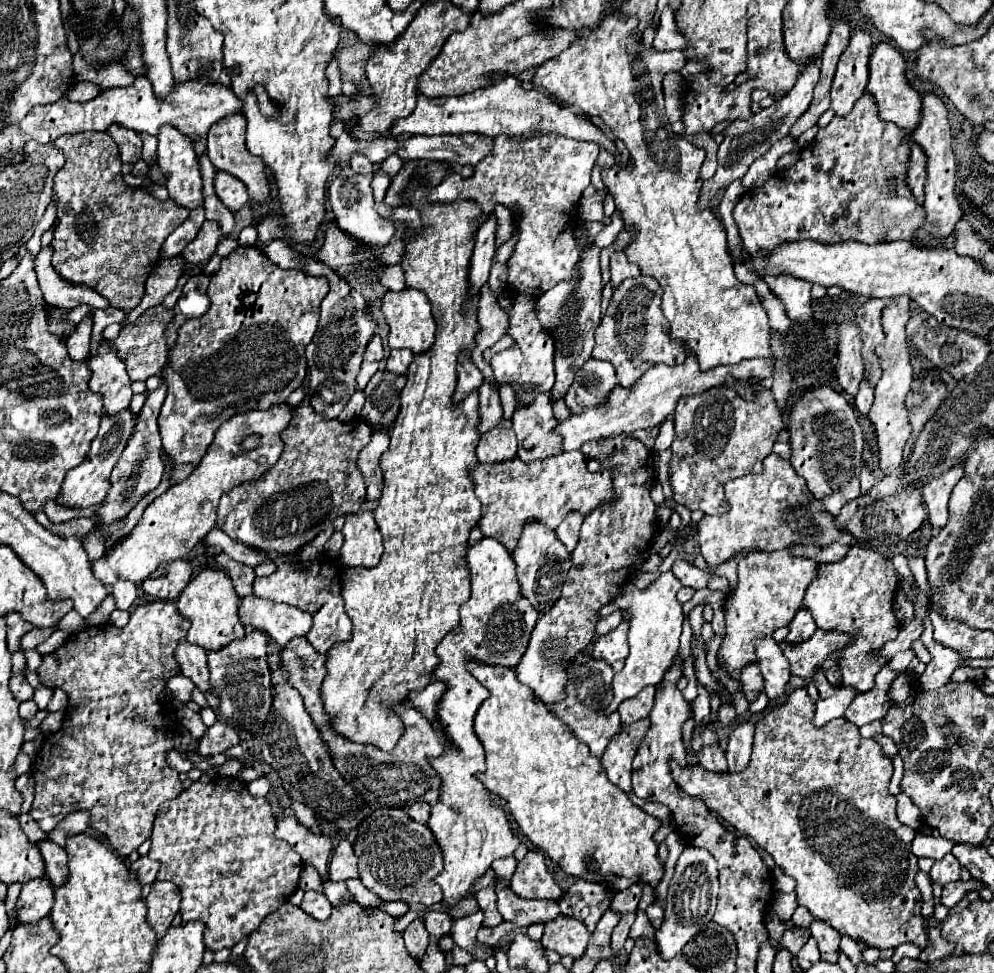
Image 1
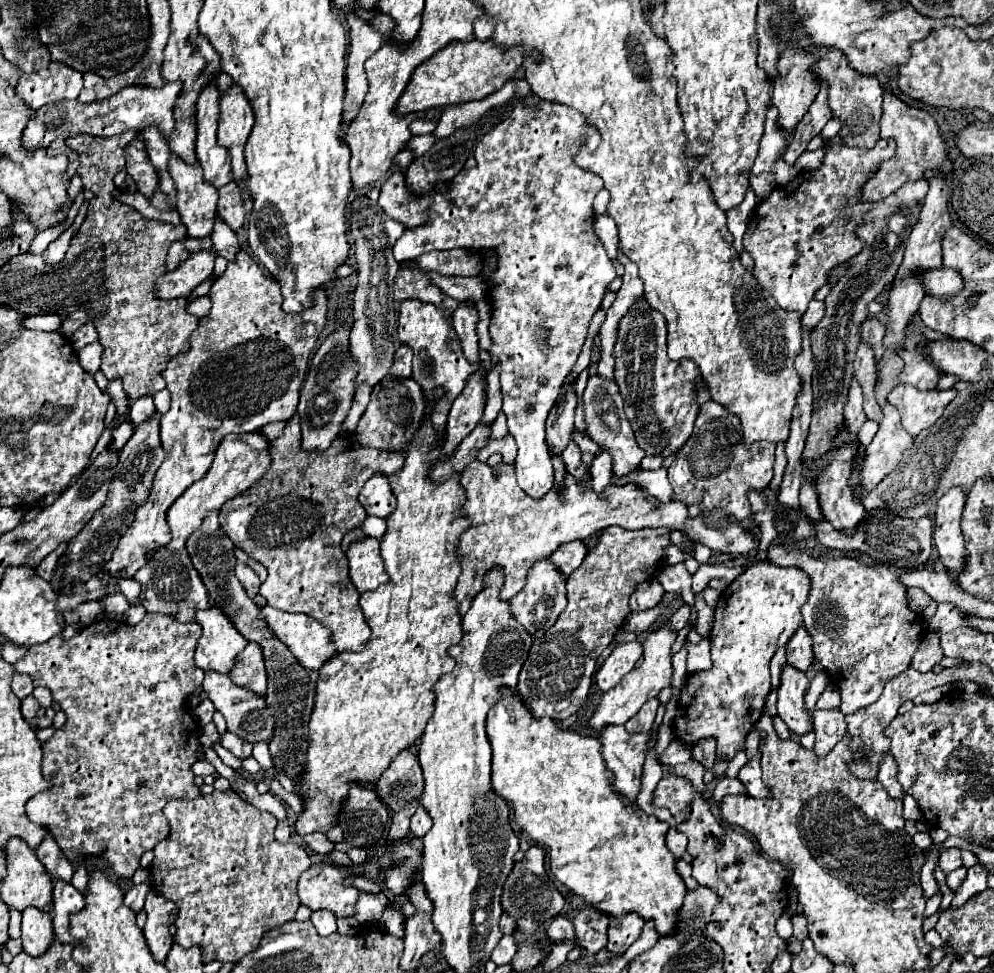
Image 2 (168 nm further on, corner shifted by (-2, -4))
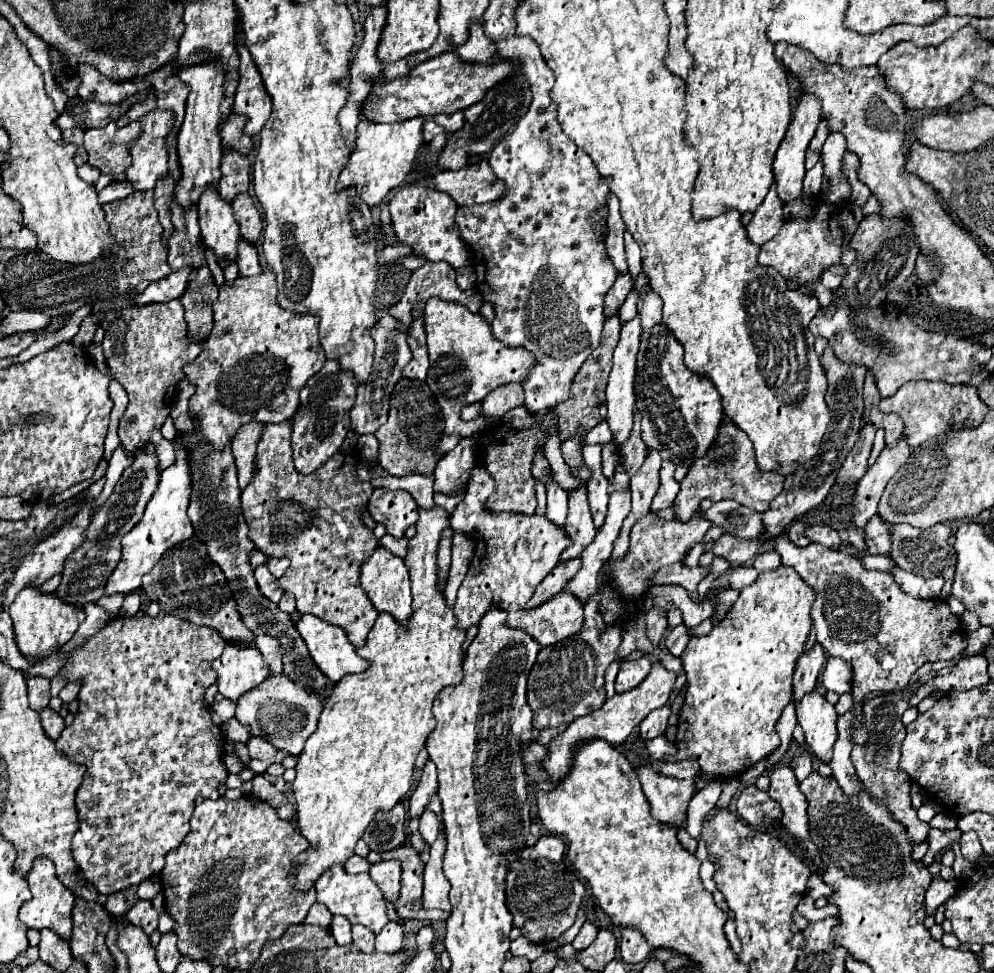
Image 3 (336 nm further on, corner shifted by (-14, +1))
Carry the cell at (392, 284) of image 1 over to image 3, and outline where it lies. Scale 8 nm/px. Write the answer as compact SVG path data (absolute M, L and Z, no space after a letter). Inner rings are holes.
M426 261L420 269L412 271L402 299L398 301L398 305L392 305L388 313L400 323L400 329L408 329L412 305L416 301L428 301L430 297L462 303L474 313L478 313L482 305L482 297L476 293L476 289L462 291L456 285L456 269L452 265L444 261L440 263Z

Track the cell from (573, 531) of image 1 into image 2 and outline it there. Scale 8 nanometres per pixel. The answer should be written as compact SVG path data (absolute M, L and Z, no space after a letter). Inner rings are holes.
M574 540L574 542L568 542L568 544L560 546L552 554L552 560L560 566L560 570L564 570L564 576L568 576L572 570L576 570L576 566L580 566L586 552L588 552L588 548L584 546L584 542Z

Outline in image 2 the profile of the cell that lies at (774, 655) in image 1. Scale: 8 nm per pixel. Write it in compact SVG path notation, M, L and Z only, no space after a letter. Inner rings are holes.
M784 666L780 674L780 686L778 686L778 716L786 722L786 726L802 736L812 730L812 720L806 714L804 708L804 694L808 688L808 678L800 670L792 666Z

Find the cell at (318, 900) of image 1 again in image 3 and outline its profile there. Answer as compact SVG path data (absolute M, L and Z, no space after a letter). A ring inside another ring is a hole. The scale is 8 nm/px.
M340 915L334 917L332 927L330 927L330 931L332 931L332 935L334 935L334 939L336 939L338 945L350 945L352 943L350 929L352 929L350 921L346 917L340 917Z

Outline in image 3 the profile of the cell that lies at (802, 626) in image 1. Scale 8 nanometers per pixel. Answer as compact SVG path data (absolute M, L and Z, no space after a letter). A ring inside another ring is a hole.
M816 645L816 649L812 649L810 653L804 653L804 657L800 657L798 665L796 665L796 673L794 673L794 703L798 705L800 699L806 693L812 693L816 687L816 677L820 673L820 669L824 667L824 651L820 645Z

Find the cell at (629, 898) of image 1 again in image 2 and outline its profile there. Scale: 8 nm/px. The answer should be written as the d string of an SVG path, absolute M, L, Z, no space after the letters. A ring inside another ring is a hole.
M632 912L610 918L606 948L614 954L624 954L632 946L632 942L636 942L636 938L640 936L642 926L644 926L644 920Z

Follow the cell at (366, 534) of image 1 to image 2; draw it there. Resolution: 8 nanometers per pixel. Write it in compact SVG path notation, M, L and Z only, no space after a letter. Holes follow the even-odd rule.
M368 536L364 540L350 542L346 556L350 562L350 578L358 592L374 590L388 582L388 574L380 556L380 542L376 538Z

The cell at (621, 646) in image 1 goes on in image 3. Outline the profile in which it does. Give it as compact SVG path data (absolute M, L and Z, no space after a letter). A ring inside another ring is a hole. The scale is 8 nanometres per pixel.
M642 657L636 661L622 661L618 677L616 677L616 693L624 693L640 685L644 677L648 677L650 667L652 663L648 661L648 657Z

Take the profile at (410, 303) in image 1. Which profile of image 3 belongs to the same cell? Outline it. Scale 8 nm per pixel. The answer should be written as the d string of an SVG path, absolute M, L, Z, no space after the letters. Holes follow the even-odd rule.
M432 297L424 309L424 323L430 353L430 373L426 383L432 393L436 393L446 423L458 421L462 405L480 403L496 387L506 383L524 383L530 369L536 365L536 357L530 351L524 347L508 347L498 341L492 335L490 323L480 313L472 313L460 303Z

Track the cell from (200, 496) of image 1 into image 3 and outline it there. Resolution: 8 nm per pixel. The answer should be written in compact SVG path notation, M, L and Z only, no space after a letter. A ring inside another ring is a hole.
M130 593L130 595L126 595L126 599L124 599L124 605L122 605L122 609L120 609L120 615L124 615L124 617L134 617L134 615L140 611L140 607L142 607L140 593Z

